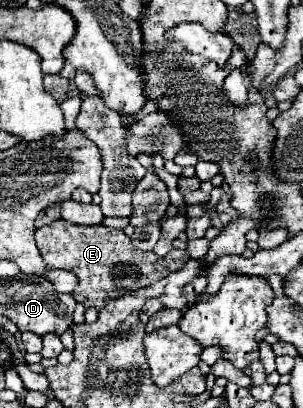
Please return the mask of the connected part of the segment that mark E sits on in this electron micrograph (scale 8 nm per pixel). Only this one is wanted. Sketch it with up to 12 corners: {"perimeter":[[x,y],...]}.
{"perimeter":[[57,219],[35,231],[73,299],[103,309],[189,261],[133,249],[119,229]]}

